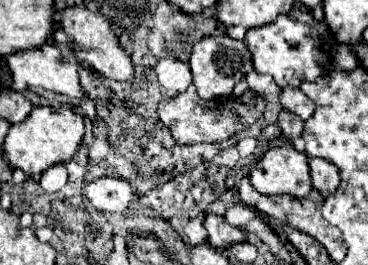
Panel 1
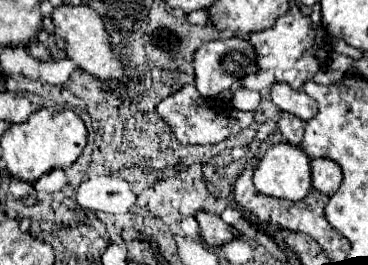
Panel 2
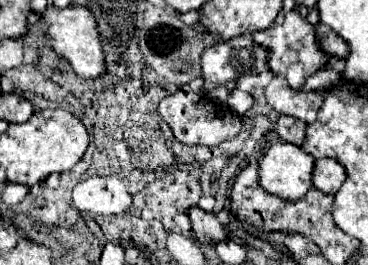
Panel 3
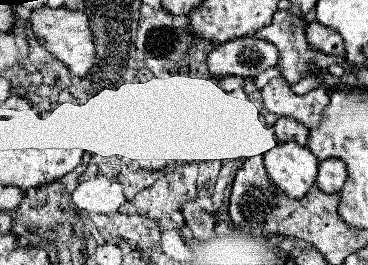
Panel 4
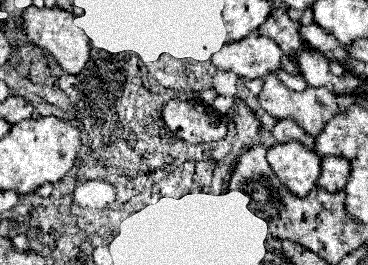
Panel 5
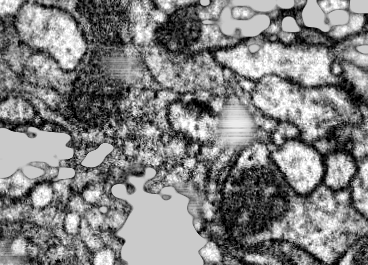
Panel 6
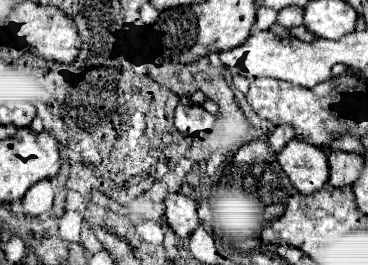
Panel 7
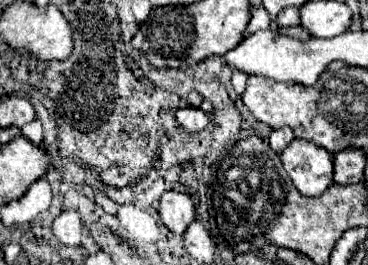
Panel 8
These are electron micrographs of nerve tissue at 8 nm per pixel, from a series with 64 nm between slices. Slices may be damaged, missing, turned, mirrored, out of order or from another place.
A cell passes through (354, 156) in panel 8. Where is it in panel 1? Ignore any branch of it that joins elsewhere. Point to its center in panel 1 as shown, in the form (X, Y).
(325, 176)

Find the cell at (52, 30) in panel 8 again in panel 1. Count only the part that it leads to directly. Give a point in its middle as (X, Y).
(91, 34)

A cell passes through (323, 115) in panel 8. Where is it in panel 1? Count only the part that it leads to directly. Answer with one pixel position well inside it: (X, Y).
(292, 99)

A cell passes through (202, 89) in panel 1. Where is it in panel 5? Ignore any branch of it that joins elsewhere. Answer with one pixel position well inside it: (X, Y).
(255, 57)

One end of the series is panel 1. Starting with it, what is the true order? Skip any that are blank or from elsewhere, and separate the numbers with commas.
1, 2, 3, 4, 5, 6, 7, 8

